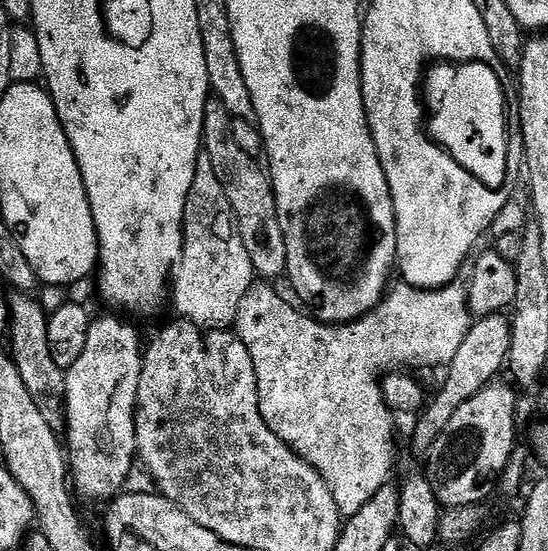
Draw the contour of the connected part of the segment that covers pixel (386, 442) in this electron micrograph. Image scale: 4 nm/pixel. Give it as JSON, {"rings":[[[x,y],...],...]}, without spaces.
{"rings":[[[459,278],[442,288],[413,288],[405,282],[396,284],[367,316],[337,326],[321,323],[305,311],[297,312],[266,282],[255,283],[244,302],[240,302],[238,311],[236,335],[248,346],[252,366],[256,366],[260,414],[264,422],[268,422],[271,430],[324,478],[332,490],[332,498],[336,498],[339,512],[346,518],[356,514],[376,490],[392,480],[396,416],[386,405],[380,377],[394,369],[414,370],[417,364],[448,366],[460,351],[472,323],[465,279]]]}

